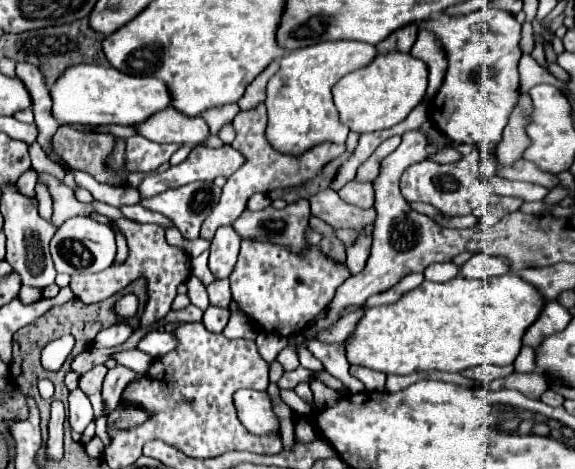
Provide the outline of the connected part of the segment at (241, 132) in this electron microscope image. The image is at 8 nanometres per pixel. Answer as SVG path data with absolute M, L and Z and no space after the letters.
M262 102L252 110L238 112L238 116L234 118L232 126L236 130L236 138L234 138L232 146L246 158L246 162L224 184L218 206L214 208L214 212L202 224L202 238L212 238L218 226L232 224L242 214L242 210L246 208L246 202L252 194L256 194L256 192L268 194L274 188L292 188L292 186L306 184L306 182L314 180L318 176L318 172L330 160L338 158L346 150L346 144L320 144L318 148L312 148L310 152L306 152L306 156L296 156L296 158L294 156L282 156L282 154L274 152L264 138L266 120L268 120L266 118L266 106Z

